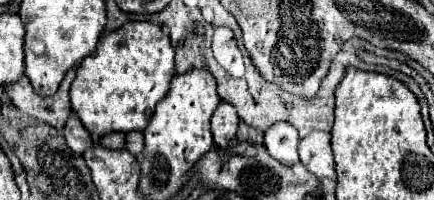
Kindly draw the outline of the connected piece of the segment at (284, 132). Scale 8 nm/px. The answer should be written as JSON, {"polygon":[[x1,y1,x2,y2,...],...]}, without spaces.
{"polygon":[[279,122,279,124,271,126,265,132,265,148,267,148,267,152,275,160,279,160,279,162,283,162,287,166,293,166,293,164,299,162,297,146,299,146,299,134,287,122]]}

